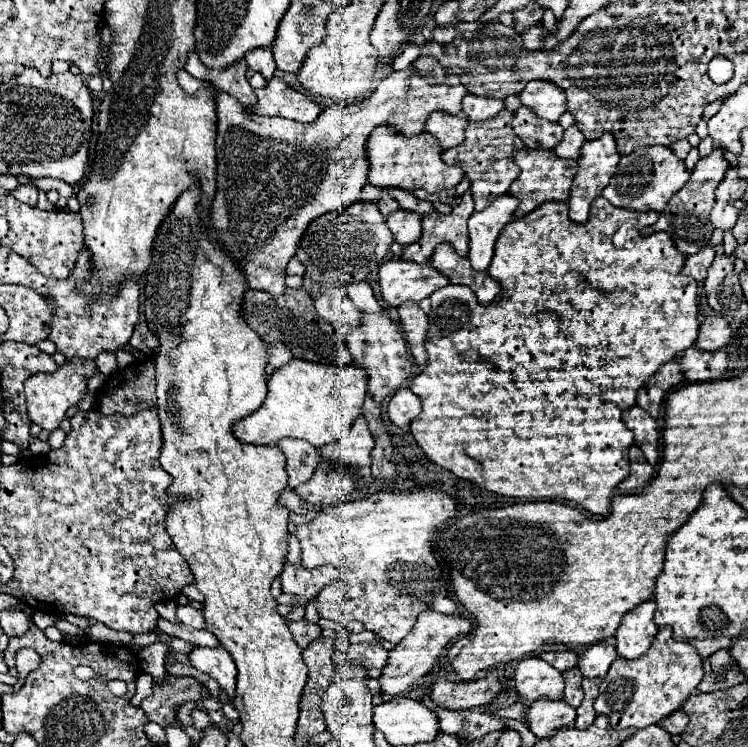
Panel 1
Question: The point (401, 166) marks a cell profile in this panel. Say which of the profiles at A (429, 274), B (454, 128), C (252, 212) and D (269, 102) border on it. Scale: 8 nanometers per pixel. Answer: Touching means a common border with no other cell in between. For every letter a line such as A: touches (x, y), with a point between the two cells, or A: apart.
A: apart
B: touches (435, 138)
C: touches (367, 156)
D: apart

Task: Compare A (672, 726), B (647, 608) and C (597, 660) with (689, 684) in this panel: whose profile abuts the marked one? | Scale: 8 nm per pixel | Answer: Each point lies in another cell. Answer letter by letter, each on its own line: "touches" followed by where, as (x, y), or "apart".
A: touches (668, 714)
B: touches (644, 652)
C: touches (609, 667)

